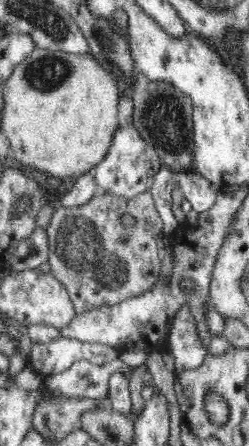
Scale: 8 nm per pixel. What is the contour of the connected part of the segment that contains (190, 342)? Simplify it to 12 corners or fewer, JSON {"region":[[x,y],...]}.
{"region":[[188,305],[172,318],[169,349],[176,374],[199,368],[209,353]]}

